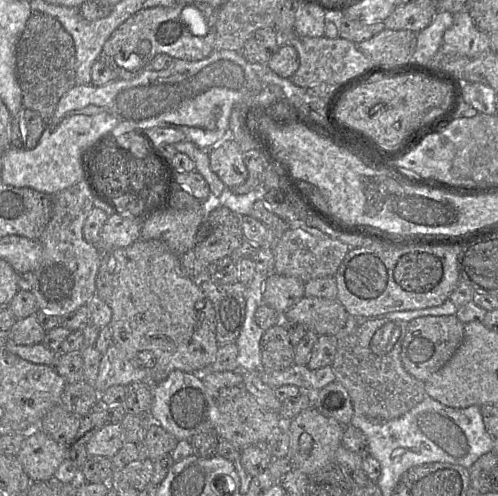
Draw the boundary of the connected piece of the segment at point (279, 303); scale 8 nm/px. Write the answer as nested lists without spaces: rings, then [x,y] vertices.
[[[270,273],[264,282],[263,303],[284,314],[305,296],[301,279]]]

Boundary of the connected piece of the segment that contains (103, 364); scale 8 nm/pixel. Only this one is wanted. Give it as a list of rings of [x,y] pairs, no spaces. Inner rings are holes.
[[[114,344],[102,355],[94,387],[101,394],[115,385],[128,386],[146,381],[146,373],[135,367]]]

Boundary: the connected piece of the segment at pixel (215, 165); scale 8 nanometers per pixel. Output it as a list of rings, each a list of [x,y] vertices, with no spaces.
[[[226,138],[208,151],[210,168],[227,188],[243,184],[248,171],[244,163],[244,152],[231,138]]]

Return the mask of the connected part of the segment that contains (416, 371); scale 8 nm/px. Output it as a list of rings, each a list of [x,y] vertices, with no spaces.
[[[456,315],[421,316],[408,322],[400,354],[405,370],[416,379],[425,382],[452,358],[461,345],[464,325]]]

